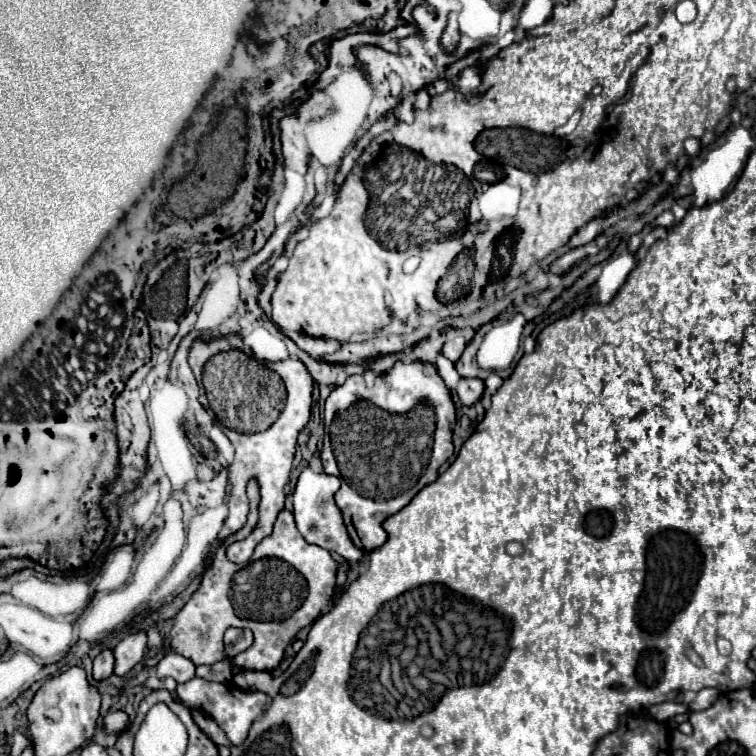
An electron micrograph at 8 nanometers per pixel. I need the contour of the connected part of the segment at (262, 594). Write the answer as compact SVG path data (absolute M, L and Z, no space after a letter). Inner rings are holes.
M250 480L250 512L246 522L250 528L244 526L216 548L212 568L204 572L198 590L174 618L174 630L170 630L170 646L174 652L190 658L196 666L222 660L224 632L230 626L238 626L250 628L254 632L254 644L242 652L240 658L234 658L234 666L244 670L274 670L280 664L286 646L296 638L296 634L328 610L336 590L338 564L332 560L328 550L316 544L308 544L300 536L294 524L294 516L286 508L278 514L274 532L256 546L246 568L226 558L226 547L254 528L258 520L258 498L258 482ZM246 614L252 614L252 618L246 618Z

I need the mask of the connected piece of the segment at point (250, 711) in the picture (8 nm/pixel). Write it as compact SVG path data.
M194 676L192 680L188 680L184 684L178 684L176 694L178 694L178 700L184 702L184 706L198 708L204 714L210 714L218 722L218 726L224 728L230 744L234 744L234 746L240 746L246 740L252 722L264 712L266 702L268 702L268 696L264 692L242 690L230 682L228 684L216 684L216 682L208 682L204 678L198 678L198 676Z

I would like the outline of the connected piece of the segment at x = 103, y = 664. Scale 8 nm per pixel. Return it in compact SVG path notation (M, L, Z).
M110 648L102 650L102 652L100 652L100 654L94 658L94 678L96 678L96 680L108 678L108 676L114 672L112 664L114 664L112 650L110 650Z

